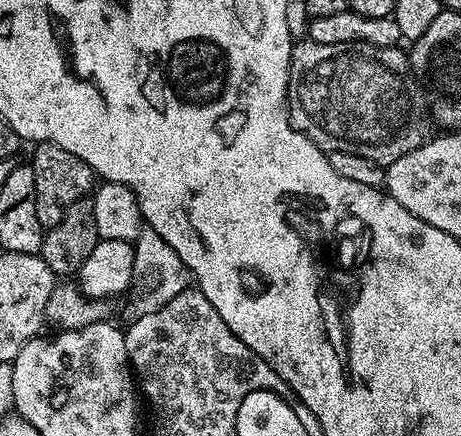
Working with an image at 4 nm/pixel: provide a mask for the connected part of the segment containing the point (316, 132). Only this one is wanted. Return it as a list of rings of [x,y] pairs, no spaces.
[[[298,41],[290,54],[286,98],[294,130],[303,131],[324,152],[356,153],[356,157],[364,157],[383,169],[425,143],[431,134],[432,115],[428,110],[427,96],[425,99],[422,91],[423,84],[410,68],[410,56],[401,46],[373,47],[367,43],[320,45]]]

